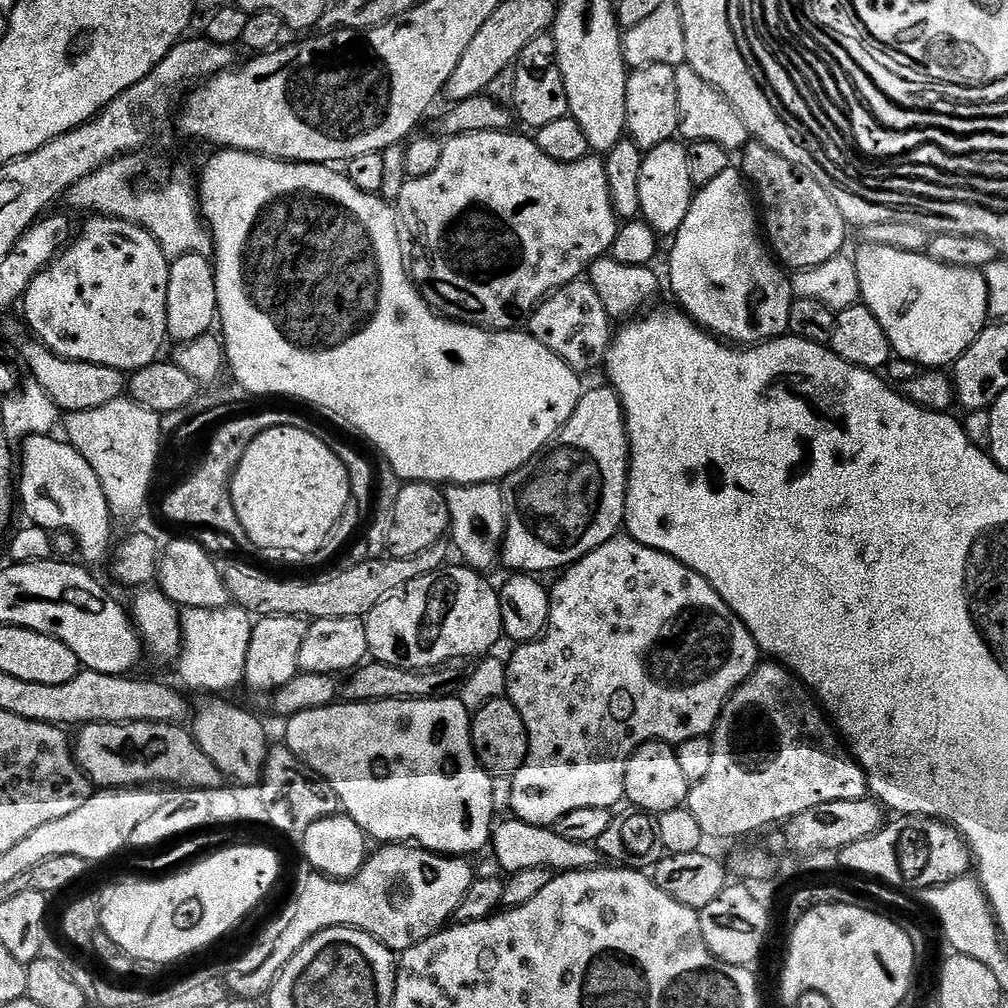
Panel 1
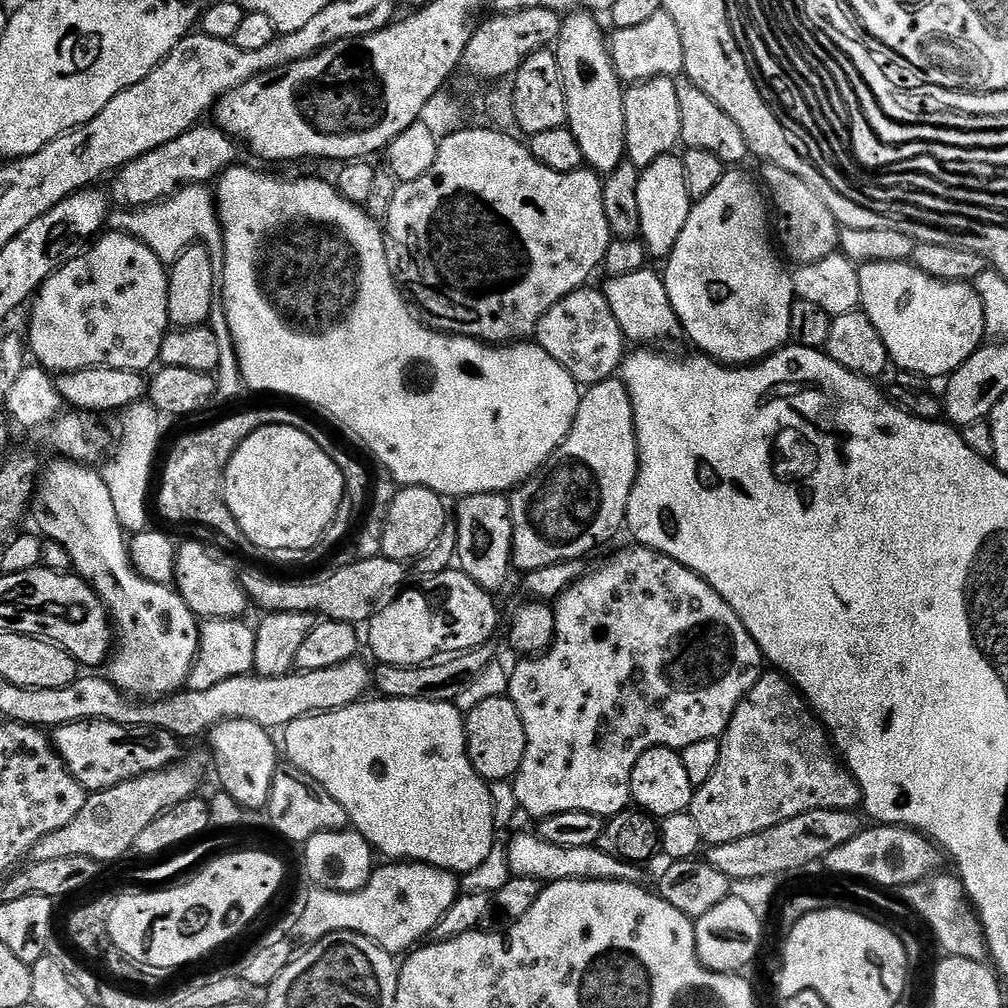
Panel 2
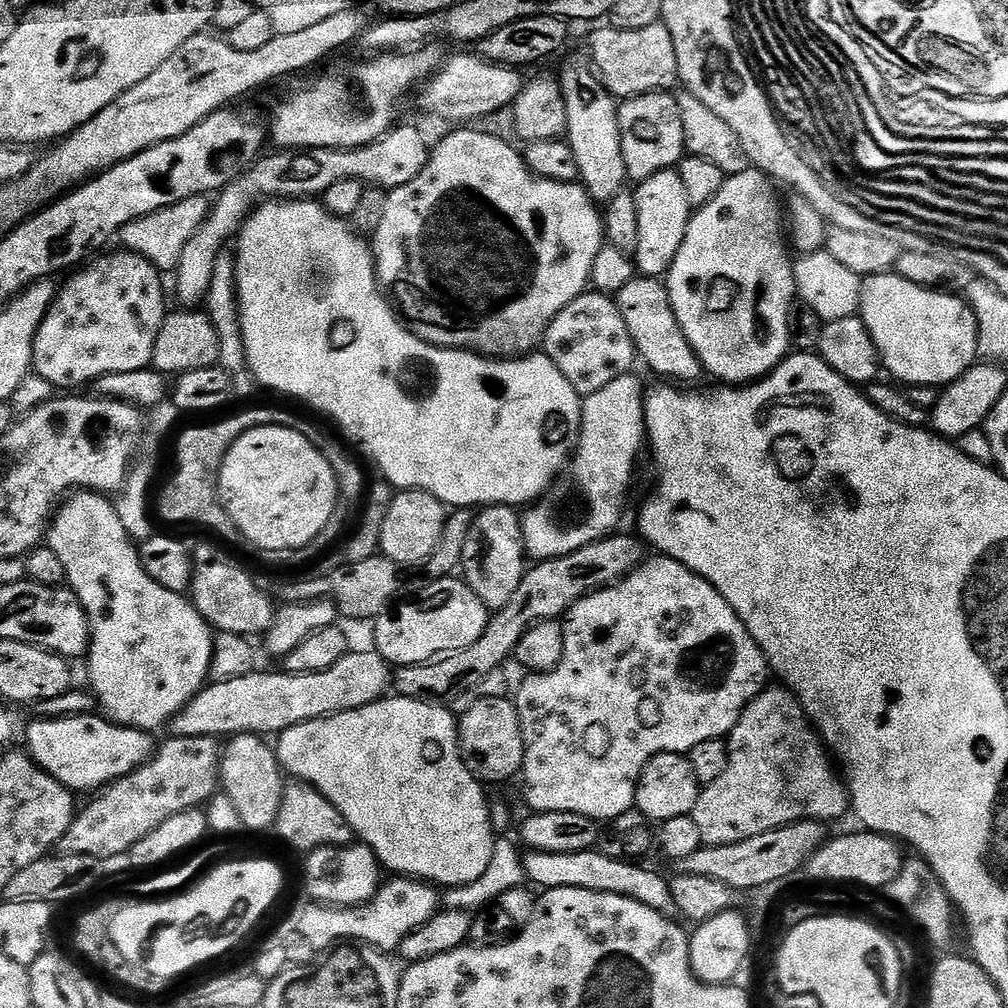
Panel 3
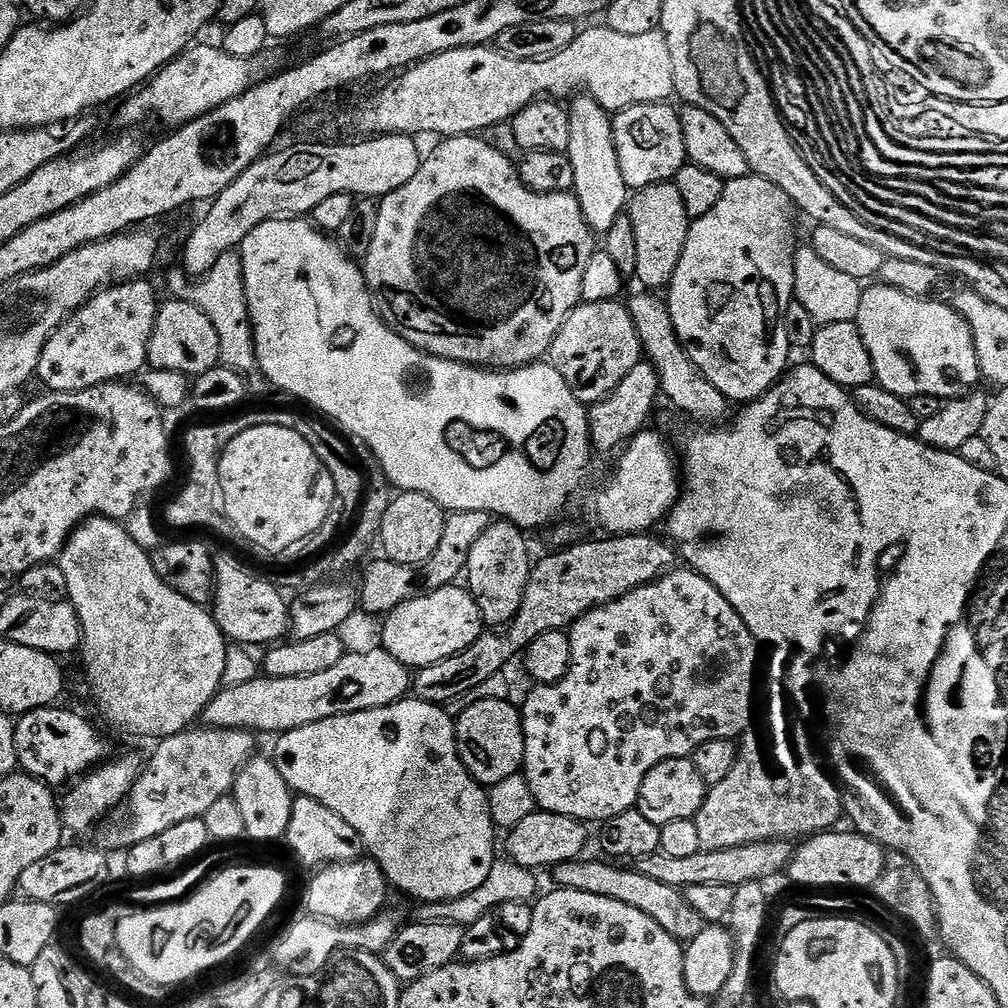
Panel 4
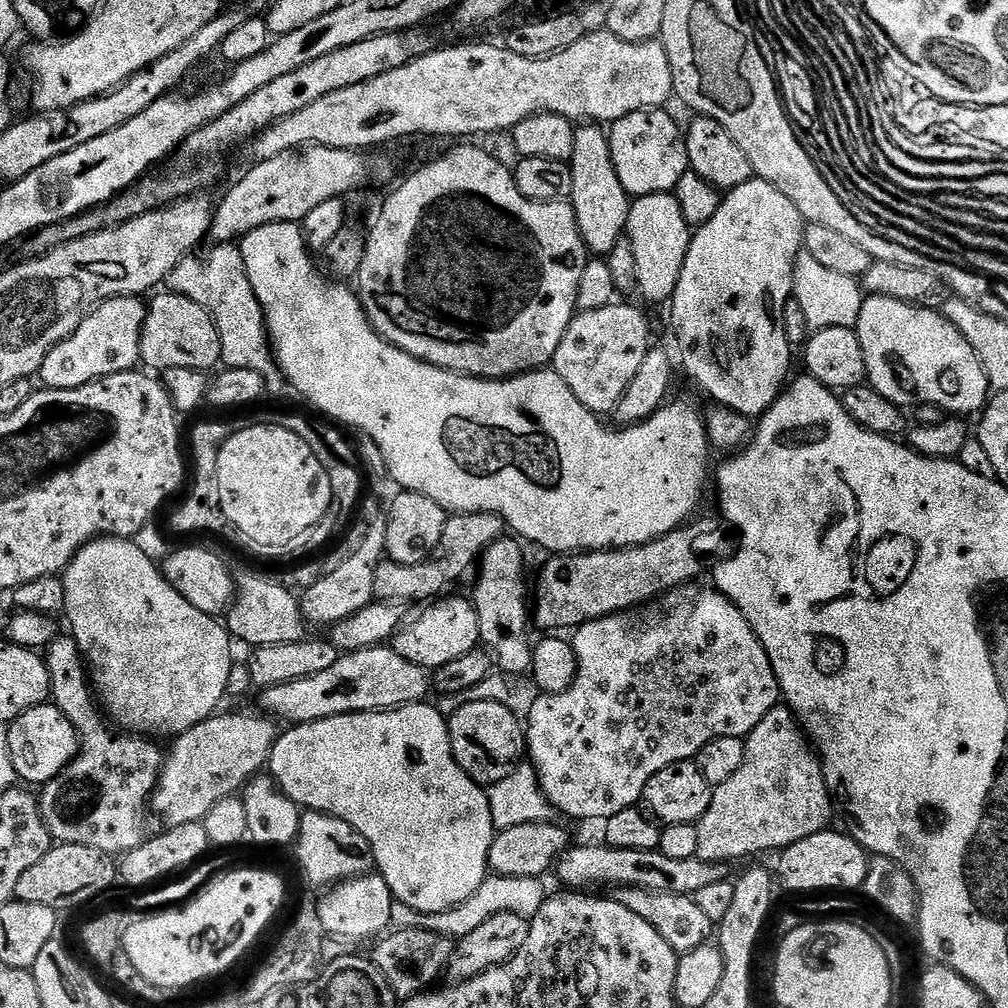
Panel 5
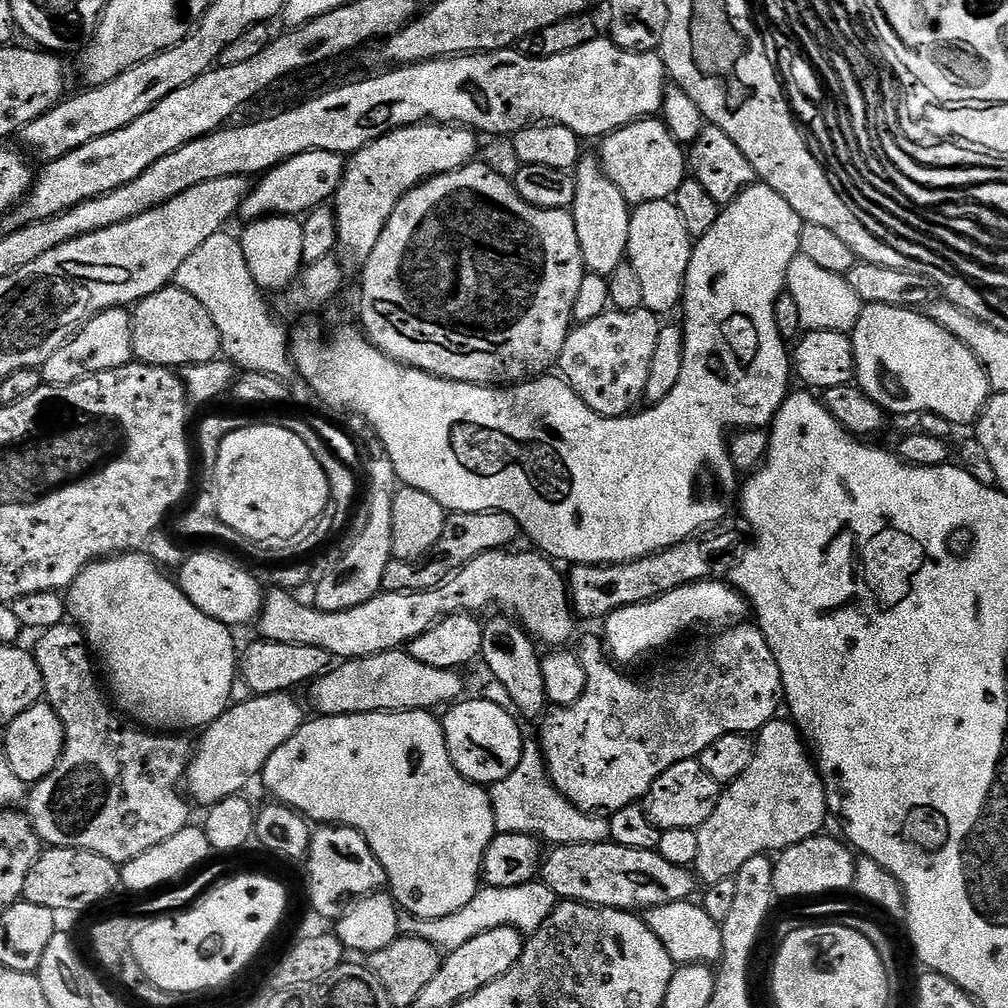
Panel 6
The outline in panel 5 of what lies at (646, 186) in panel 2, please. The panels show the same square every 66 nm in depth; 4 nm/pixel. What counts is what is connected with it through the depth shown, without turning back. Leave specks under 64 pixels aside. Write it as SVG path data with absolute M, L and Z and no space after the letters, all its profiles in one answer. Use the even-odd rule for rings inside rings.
M671 192L662 194L646 194L637 196L628 205L628 227L626 239L634 246L634 259L638 265L639 295L660 304L671 301L674 290L678 286L678 278L682 278L682 266L686 262L688 247L692 241L693 229L689 228L686 218L682 218L682 206L678 206L678 198Z

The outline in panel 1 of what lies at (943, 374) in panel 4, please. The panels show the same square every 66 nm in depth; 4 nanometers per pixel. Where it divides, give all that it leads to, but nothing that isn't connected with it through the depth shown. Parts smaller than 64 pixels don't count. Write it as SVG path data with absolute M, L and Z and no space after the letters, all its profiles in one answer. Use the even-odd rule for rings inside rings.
M864 244L854 252L856 269L858 270L858 286L860 299L870 311L882 330L886 330L886 338L890 338L890 346L897 357L909 360L924 370L944 370L955 365L966 350L982 334L982 330L990 323L988 314L988 287L983 271L979 268L955 268L932 260L923 252L907 252L894 250L894 246L878 246Z

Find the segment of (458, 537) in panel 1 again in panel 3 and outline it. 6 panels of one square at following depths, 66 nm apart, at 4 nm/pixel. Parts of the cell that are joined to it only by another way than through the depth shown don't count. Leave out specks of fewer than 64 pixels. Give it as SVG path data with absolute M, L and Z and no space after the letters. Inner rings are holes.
M493 504L479 509L472 517L470 534L462 550L460 568L462 579L489 610L506 606L522 582L526 571L524 551L524 526L522 516L515 507L507 504Z

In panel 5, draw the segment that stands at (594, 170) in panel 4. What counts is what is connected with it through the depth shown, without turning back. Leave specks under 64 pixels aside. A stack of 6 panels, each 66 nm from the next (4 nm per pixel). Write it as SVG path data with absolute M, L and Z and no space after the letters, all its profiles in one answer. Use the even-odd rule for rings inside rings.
M592 122L577 127L570 163L573 174L570 203L576 215L578 230L593 257L607 257L608 252L614 250L616 243L625 235L630 203L628 191L622 182L618 182L618 174L614 170L607 131Z

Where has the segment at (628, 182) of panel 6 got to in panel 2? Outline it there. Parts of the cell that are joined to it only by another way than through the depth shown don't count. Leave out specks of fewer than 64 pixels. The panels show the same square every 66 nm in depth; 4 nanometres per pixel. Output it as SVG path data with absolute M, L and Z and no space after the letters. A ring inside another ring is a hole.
M659 76L631 85L624 93L626 114L626 159L635 168L650 166L658 158L677 151L682 130L682 113L678 110L676 80L671 76Z

